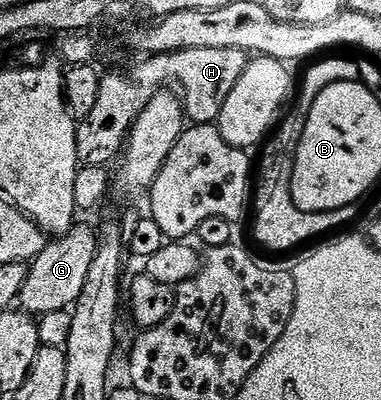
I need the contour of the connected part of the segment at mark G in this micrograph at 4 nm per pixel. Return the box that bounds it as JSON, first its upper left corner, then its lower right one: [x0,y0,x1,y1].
[18,226,98,317]

